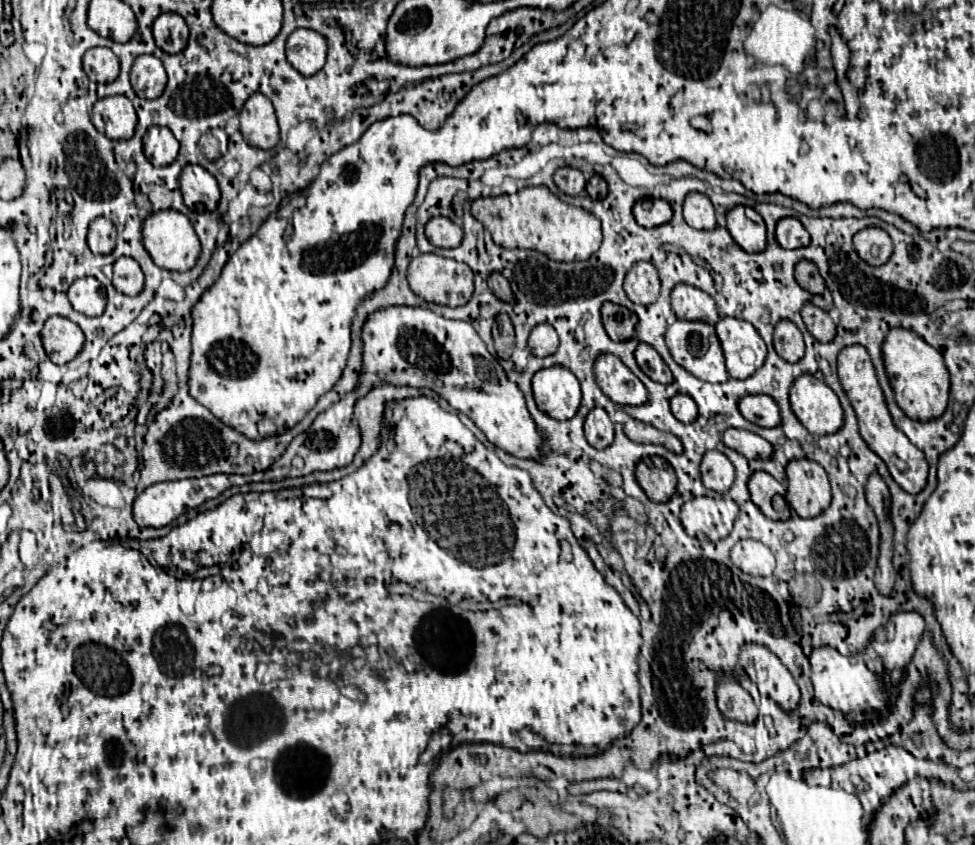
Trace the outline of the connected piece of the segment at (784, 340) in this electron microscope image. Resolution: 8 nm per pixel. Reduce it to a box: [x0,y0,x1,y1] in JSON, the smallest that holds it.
[774,320,804,362]

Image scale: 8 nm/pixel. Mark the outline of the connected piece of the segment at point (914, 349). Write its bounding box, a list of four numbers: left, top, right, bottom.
[882,328,950,422]

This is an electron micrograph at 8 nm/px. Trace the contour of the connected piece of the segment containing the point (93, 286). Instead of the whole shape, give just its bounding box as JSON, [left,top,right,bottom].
[68,276,106,316]

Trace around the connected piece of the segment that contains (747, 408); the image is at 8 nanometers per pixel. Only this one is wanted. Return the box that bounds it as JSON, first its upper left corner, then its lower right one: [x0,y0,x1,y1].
[738,396,780,428]

